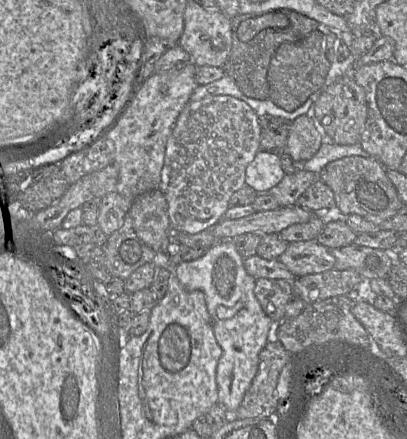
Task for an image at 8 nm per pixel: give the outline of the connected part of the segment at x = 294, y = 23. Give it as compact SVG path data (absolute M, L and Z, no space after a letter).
M288 9L258 14L239 13L231 19L232 46L222 66L224 74L245 96L256 100L269 99L268 71L276 50L282 44L299 41L318 29L323 33L323 27L317 21Z

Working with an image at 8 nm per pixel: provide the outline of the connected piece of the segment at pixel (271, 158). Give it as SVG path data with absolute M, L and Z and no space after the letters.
M259 150L246 168L245 184L257 193L268 192L279 184L284 175L279 155Z

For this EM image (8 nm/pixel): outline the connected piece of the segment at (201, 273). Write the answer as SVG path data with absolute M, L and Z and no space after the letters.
M233 240L220 242L209 248L202 257L194 261L179 263L176 265L175 271L185 289L201 290L205 295L215 338L222 348L216 370L218 402L226 412L233 412L240 406L245 393L257 374L259 354L268 342L268 332L272 325L272 319L263 311L255 296L256 279L247 273L244 267L244 259L238 253Z

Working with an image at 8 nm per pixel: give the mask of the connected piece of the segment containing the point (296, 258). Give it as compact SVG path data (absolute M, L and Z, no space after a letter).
M315 239L289 243L278 260L295 277L325 272L335 264L331 250Z

